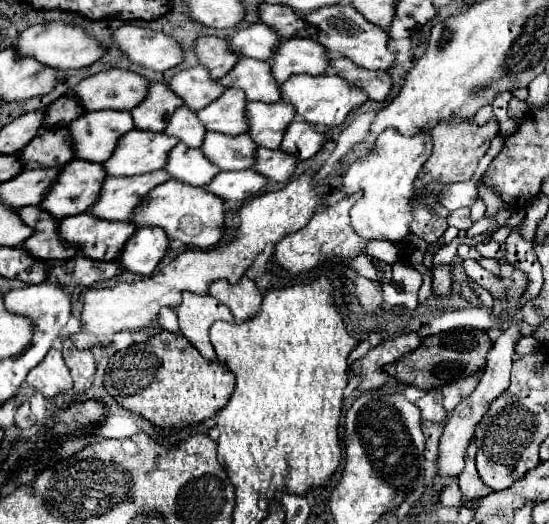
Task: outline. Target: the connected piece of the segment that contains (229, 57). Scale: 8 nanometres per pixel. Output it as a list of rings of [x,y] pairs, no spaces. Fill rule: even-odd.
[[[201,36],[195,42],[193,48],[197,60],[201,66],[205,66],[211,74],[211,78],[221,78],[225,72],[229,72],[235,62],[239,60],[237,54],[229,54],[227,50],[227,40],[217,38],[217,36]]]

